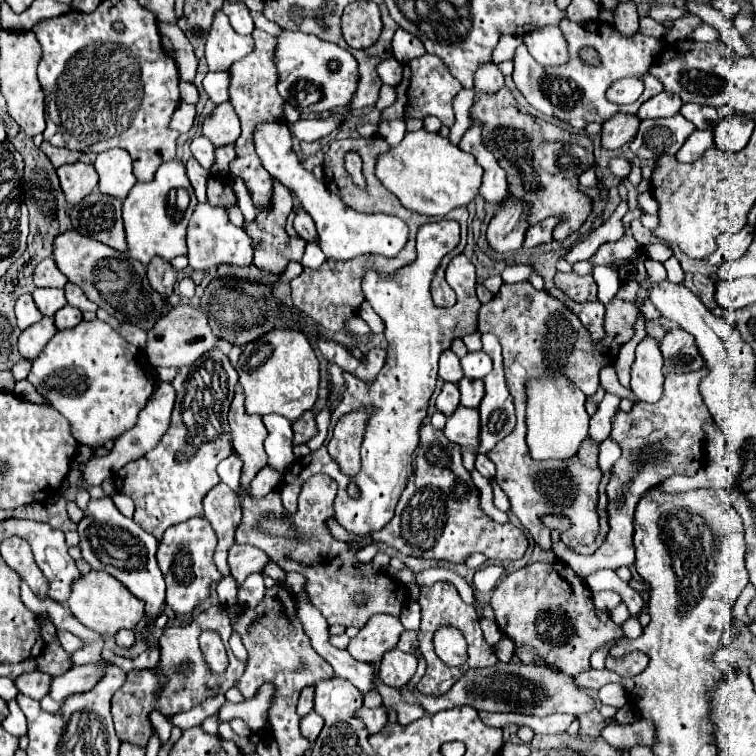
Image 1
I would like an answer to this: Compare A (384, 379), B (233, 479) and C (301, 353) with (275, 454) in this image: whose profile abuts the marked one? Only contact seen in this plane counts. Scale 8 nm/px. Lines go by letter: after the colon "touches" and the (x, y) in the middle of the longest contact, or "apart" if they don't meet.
A: touches (289, 468)
B: apart
C: touches (278, 414)

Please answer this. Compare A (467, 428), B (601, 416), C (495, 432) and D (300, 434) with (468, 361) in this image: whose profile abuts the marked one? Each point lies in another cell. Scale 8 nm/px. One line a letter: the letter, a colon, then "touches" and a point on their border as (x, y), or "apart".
A: apart
B: apart
C: touches (491, 362)
D: apart

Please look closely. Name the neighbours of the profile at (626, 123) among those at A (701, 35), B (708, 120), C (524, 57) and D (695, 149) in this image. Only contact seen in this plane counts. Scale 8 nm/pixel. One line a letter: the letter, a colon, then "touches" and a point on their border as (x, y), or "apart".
A: apart
B: apart
C: touches (621, 113)
D: apart

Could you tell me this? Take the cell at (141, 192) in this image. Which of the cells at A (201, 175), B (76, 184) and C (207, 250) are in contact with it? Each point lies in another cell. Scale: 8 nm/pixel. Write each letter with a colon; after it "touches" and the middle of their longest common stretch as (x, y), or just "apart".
A: touches (191, 184)
B: apart
C: touches (186, 229)

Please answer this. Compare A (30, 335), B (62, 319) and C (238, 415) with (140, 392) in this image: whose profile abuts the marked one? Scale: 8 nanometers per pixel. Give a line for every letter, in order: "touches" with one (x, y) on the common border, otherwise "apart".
A: touches (46, 344)
B: touches (69, 328)
C: apart

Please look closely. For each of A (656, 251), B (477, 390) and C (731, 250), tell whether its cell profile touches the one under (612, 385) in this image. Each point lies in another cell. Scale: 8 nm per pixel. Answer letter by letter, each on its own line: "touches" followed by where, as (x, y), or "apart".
A: apart
B: apart
C: apart

